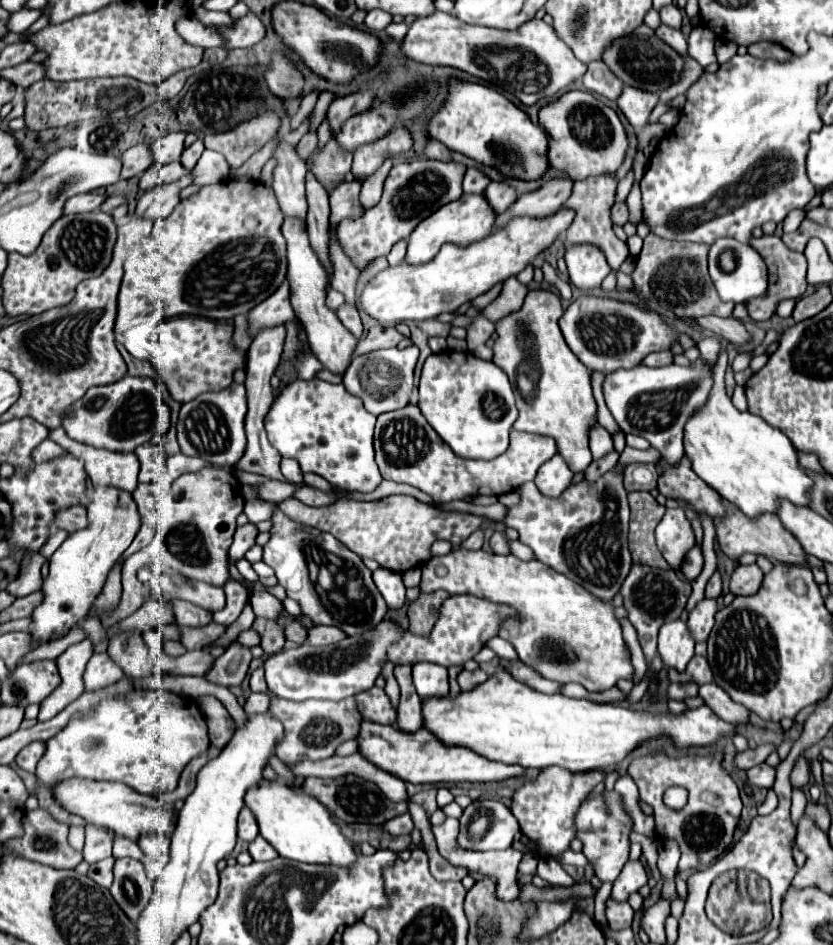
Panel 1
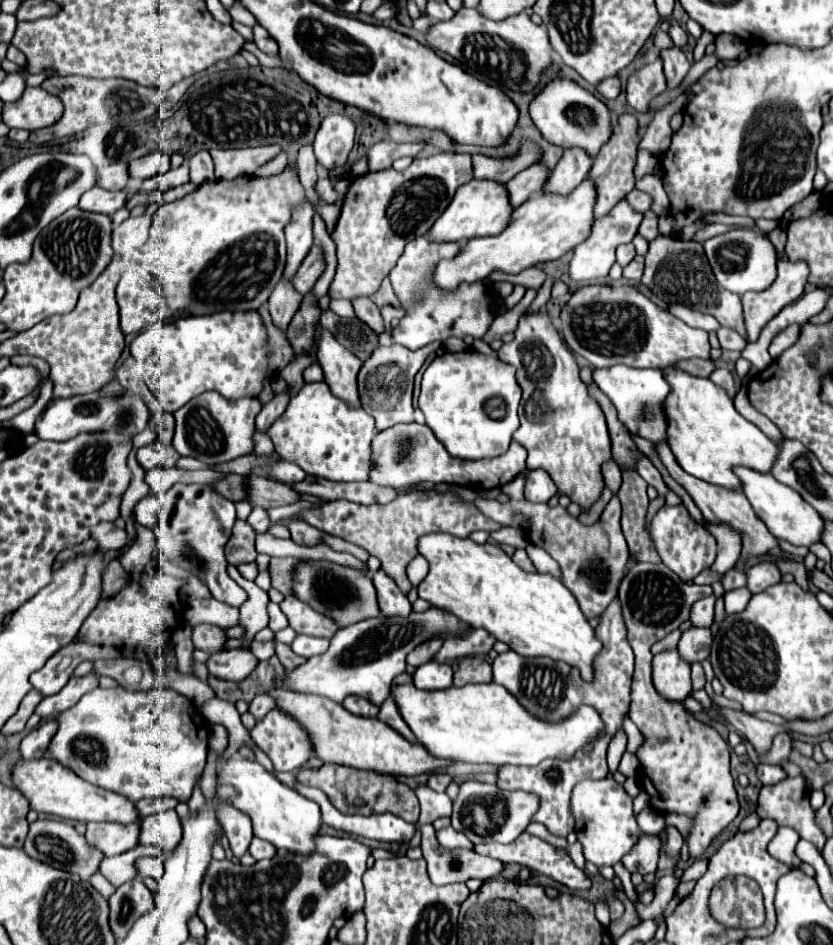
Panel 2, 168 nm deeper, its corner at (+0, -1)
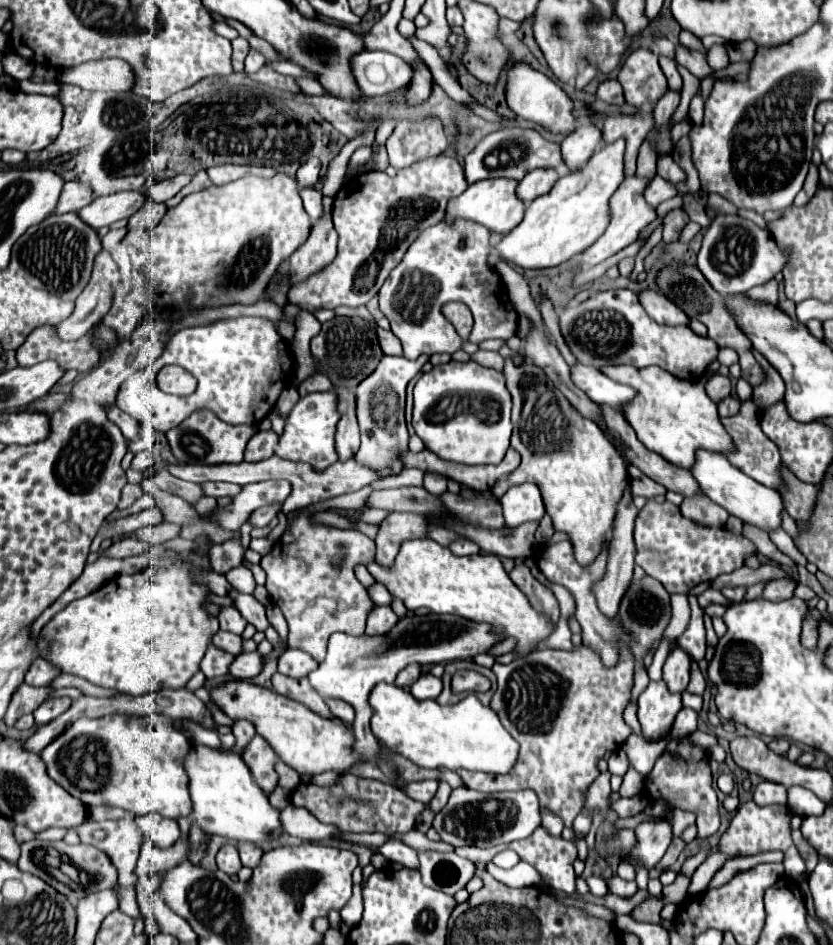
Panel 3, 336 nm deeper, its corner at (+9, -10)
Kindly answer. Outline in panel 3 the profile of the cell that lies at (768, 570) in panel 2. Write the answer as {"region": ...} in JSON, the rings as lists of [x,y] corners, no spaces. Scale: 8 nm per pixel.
{"region":[[[778,579],[778,581],[766,583],[762,597],[768,599],[768,601],[784,601],[784,599],[790,599],[790,597],[792,597],[792,591],[794,591],[794,589],[796,589],[796,587],[794,587],[792,581],[788,581],[788,579]]]}

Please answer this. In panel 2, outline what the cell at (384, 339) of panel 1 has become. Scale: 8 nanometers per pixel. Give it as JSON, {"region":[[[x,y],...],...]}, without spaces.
{"region":[[[427,234],[407,244],[403,256],[389,274],[389,280],[393,282],[391,284],[393,292],[397,296],[411,296],[411,304],[403,304],[405,316],[401,318],[399,326],[393,330],[393,342],[403,344],[409,350],[417,350],[435,340],[445,342],[451,336],[481,338],[489,330],[491,322],[497,316],[495,312],[499,308],[499,296],[495,294],[493,288],[489,288],[483,280],[479,280],[471,284],[463,282],[459,284],[457,290],[441,290],[431,280],[437,262],[441,258],[455,258],[463,246],[465,242],[431,242]]]}

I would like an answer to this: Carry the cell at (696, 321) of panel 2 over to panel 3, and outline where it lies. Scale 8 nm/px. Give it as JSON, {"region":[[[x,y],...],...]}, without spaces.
{"region":[[[642,291],[638,297],[640,297],[642,307],[654,321],[662,325],[690,325],[688,315],[680,311],[672,301],[668,301],[662,293]]]}

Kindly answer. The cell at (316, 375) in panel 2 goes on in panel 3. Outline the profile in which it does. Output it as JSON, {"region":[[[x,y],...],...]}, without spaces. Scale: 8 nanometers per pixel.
{"region":[[[314,373],[314,375],[306,377],[302,383],[298,383],[298,393],[304,397],[304,395],[308,395],[308,393],[312,393],[312,391],[328,391],[330,385],[332,385],[332,383],[330,383],[330,379],[328,379],[326,375]]]}

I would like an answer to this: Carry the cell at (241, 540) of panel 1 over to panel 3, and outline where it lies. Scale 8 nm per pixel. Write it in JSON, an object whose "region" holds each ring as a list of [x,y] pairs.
{"region":[[[260,507],[252,511],[252,515],[248,517],[248,523],[254,527],[266,527],[276,517],[276,509],[278,507]]]}

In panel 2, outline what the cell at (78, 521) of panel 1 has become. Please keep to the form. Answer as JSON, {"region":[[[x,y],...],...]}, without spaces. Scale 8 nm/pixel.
{"region":[[[101,522],[99,526],[95,526],[91,536],[99,542],[103,550],[119,550],[131,542],[129,534],[111,522]]]}

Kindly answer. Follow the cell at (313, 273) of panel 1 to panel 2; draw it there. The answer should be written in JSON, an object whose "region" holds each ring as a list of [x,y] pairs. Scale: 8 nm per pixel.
{"region":[[[321,330],[319,350],[317,358],[325,372],[325,382],[329,384],[331,392],[345,400],[351,408],[359,408],[359,392],[357,392],[357,374],[363,366],[363,362],[357,362],[349,350],[345,350],[333,334],[327,334],[329,330]]]}

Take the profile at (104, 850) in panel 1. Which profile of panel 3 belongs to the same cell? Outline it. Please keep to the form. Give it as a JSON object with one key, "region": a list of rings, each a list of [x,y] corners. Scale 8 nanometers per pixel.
{"region":[[[118,819],[118,821],[86,821],[76,827],[76,833],[82,843],[100,847],[112,859],[118,869],[118,881],[124,885],[136,883],[134,867],[140,857],[142,837],[134,819]]]}

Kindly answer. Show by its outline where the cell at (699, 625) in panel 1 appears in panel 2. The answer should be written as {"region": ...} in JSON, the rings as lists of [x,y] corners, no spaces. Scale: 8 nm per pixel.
{"region":[[[691,628],[681,634],[681,640],[677,644],[677,652],[681,660],[685,660],[687,664],[707,660],[709,650],[711,650],[711,630],[709,628]]]}

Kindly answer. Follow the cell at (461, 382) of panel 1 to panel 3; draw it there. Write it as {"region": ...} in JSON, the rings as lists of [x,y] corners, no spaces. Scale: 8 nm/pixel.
{"region":[[[450,361],[444,365],[436,365],[432,371],[424,373],[416,387],[414,387],[414,411],[412,411],[412,425],[418,437],[424,441],[426,449],[436,453],[444,461],[456,461],[462,465],[498,465],[508,447],[510,447],[510,409],[512,399],[504,385],[504,375],[478,365],[476,361]]]}

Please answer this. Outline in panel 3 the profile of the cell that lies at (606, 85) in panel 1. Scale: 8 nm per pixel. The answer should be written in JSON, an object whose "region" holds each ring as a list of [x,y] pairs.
{"region":[[[604,81],[598,87],[598,99],[602,99],[608,105],[624,105],[624,95],[622,95],[622,87],[618,81]]]}

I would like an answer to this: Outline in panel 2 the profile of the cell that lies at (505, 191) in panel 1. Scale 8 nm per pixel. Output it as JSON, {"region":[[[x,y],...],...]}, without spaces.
{"region":[[[533,164],[529,168],[525,168],[521,174],[517,174],[509,184],[509,196],[511,196],[511,204],[517,208],[521,206],[527,198],[531,198],[533,194],[539,194],[545,186],[549,178],[549,168],[545,164]]]}

